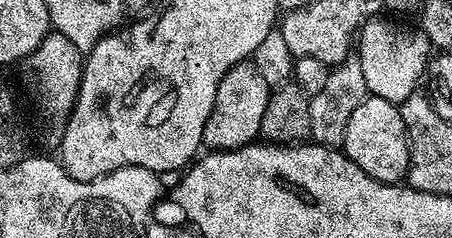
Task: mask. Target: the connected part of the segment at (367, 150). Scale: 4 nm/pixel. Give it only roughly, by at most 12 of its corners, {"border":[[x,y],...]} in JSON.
{"border":[[366,96],[347,122],[343,152],[371,179],[409,171],[400,108]]}

